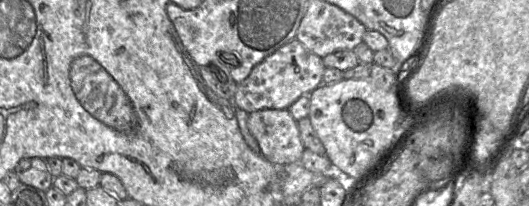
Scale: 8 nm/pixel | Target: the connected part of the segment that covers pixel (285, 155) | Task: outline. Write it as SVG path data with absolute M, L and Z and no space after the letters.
M262 109L249 113L247 126L259 144L260 153L275 166L284 167L300 161L304 145L298 123L288 109Z

